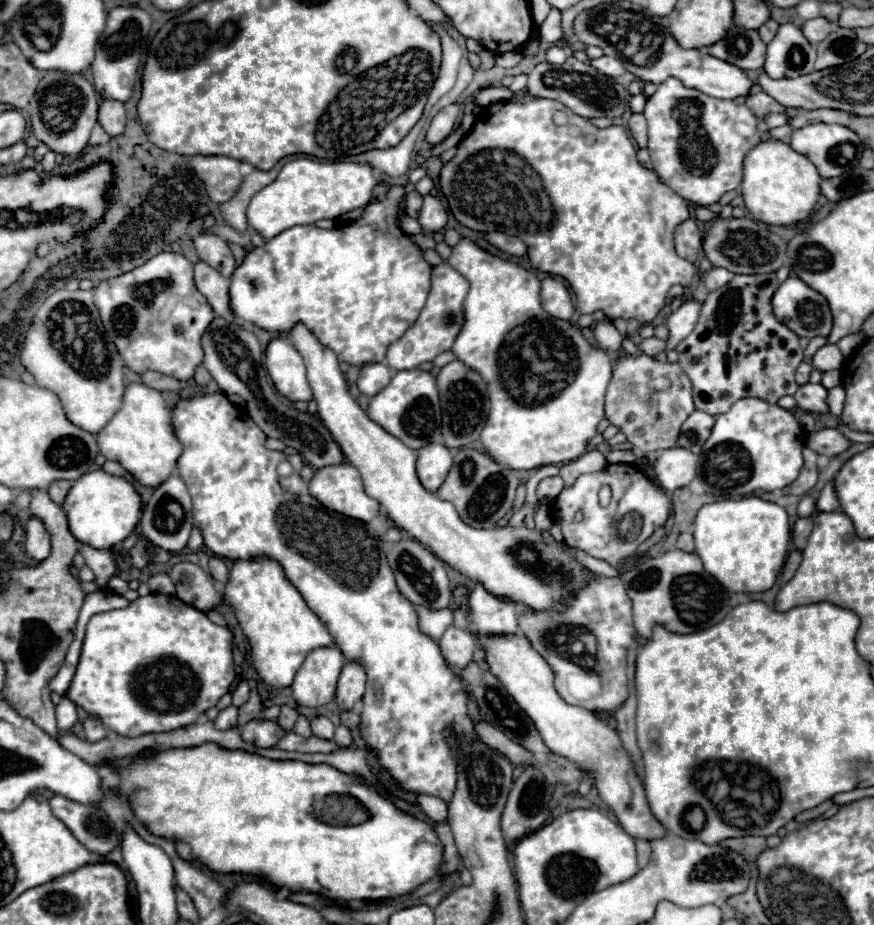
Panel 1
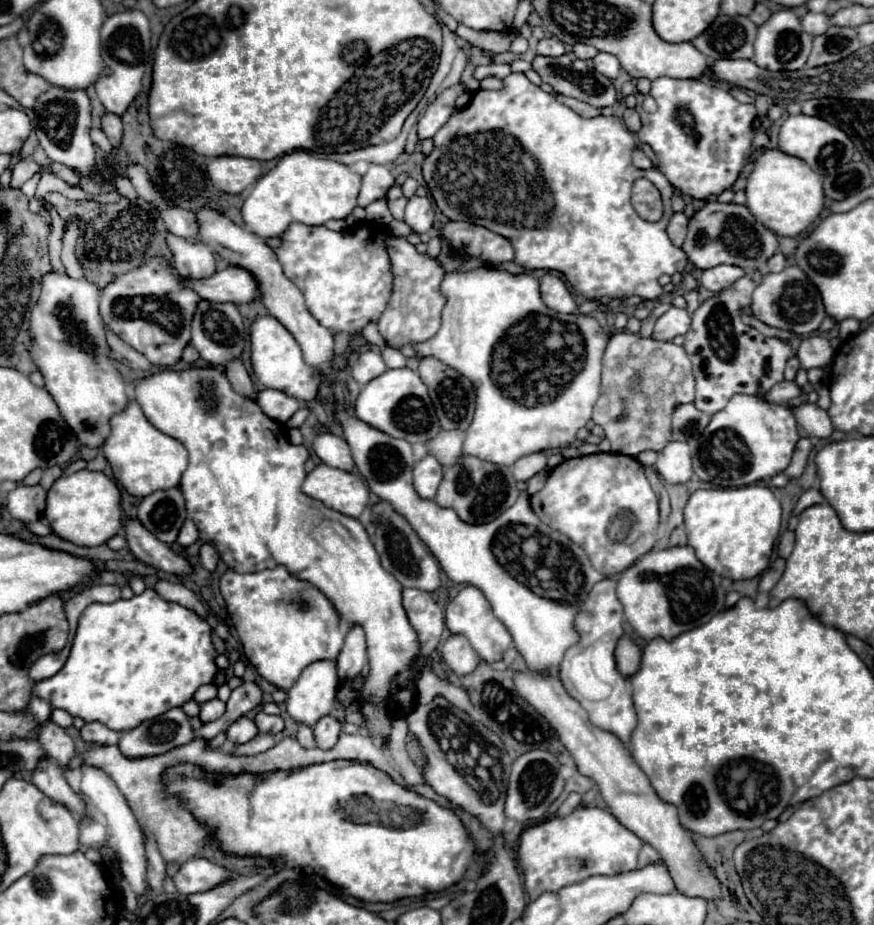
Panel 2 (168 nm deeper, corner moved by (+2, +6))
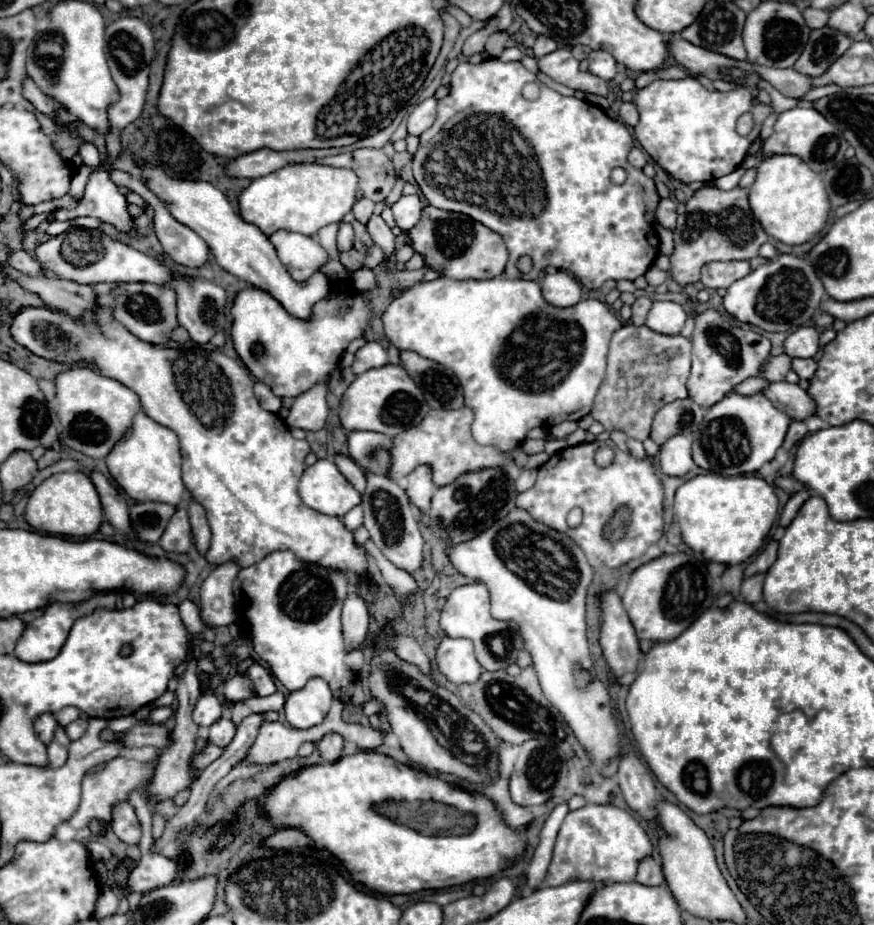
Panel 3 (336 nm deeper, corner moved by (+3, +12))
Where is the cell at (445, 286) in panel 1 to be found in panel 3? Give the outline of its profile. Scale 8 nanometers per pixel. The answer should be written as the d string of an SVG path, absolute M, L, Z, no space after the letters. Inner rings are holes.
M376 214L370 218L370 222L366 224L366 228L368 228L368 234L372 236L374 244L382 248L384 260L390 260L390 258L394 256L394 252L396 252L396 236L392 234L392 230L390 230L390 228L386 226L386 222L384 222L380 216L376 216Z

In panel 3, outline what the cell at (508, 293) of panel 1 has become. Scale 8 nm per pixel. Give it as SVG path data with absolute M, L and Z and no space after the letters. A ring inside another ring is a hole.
M504 274L490 280L454 280L446 276L432 282L418 280L388 306L382 320L388 340L398 350L412 350L450 368L458 376L466 392L466 406L474 412L474 440L502 454L520 446L532 428L580 420L590 412L604 378L610 336L622 326L608 306L598 300L556 308L544 302L536 280L512 280Z

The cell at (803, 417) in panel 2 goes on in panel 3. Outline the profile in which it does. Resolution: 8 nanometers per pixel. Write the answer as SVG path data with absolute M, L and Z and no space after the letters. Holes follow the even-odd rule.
M772 382L764 394L772 400L772 404L786 412L792 420L808 420L816 414L816 402L814 398L800 388L798 384L790 382Z

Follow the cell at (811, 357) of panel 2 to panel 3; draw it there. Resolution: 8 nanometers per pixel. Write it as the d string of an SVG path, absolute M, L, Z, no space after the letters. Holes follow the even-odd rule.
M802 326L794 330L786 342L784 342L784 352L790 358L812 358L818 352L818 332L812 326Z

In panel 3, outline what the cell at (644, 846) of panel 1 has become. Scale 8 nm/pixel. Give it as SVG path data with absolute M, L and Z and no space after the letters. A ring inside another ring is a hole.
M646 856L640 864L638 864L638 874L636 874L636 882L644 884L644 886L662 886L664 874L662 874L662 866L654 856Z

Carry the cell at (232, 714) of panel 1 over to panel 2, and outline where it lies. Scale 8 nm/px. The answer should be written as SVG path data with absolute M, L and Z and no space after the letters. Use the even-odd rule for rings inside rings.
M213 698L213 700L209 700L209 702L205 702L205 704L201 706L199 720L201 720L201 722L211 722L211 720L217 720L223 712L225 712L225 702Z

